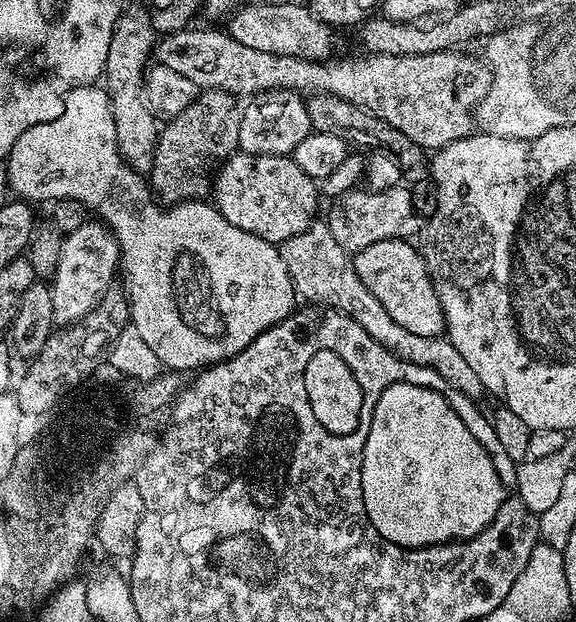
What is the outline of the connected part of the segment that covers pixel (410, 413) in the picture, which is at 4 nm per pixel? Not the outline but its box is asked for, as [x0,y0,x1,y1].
[361,382,507,549]

